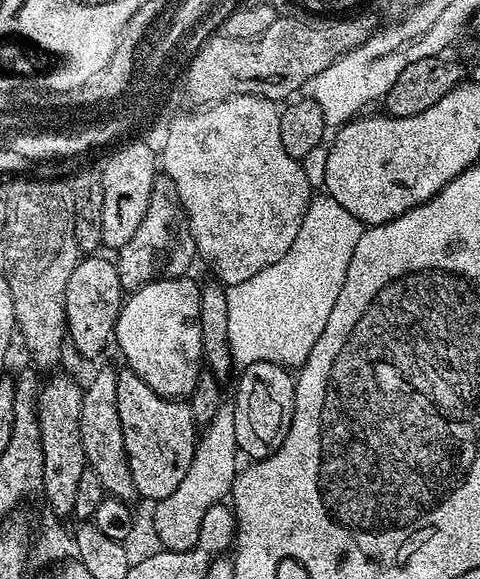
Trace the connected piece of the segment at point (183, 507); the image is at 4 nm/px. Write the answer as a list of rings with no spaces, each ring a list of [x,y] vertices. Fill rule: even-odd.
[[[221,402],[214,417],[203,428],[196,444],[194,461],[190,461],[190,469],[178,489],[170,493],[170,497],[159,500],[155,504],[156,512],[152,515],[152,527],[160,538],[159,546],[170,551],[185,551],[198,541],[198,533],[202,529],[202,517],[206,517],[206,509],[214,504],[227,500],[232,490],[232,482],[236,480],[238,448],[232,424],[232,403]]]

